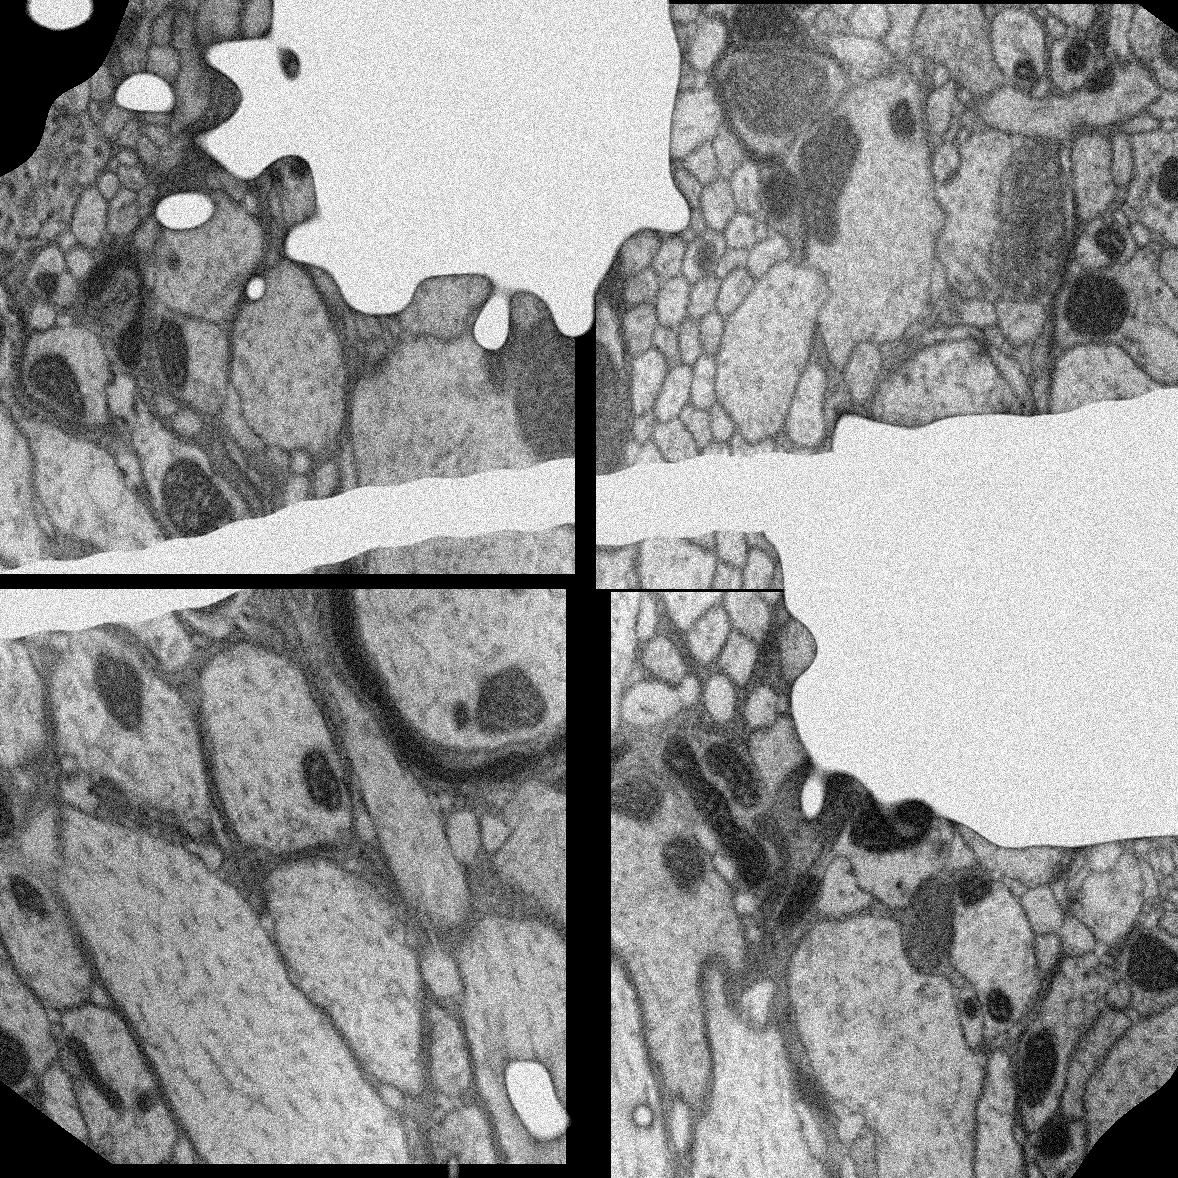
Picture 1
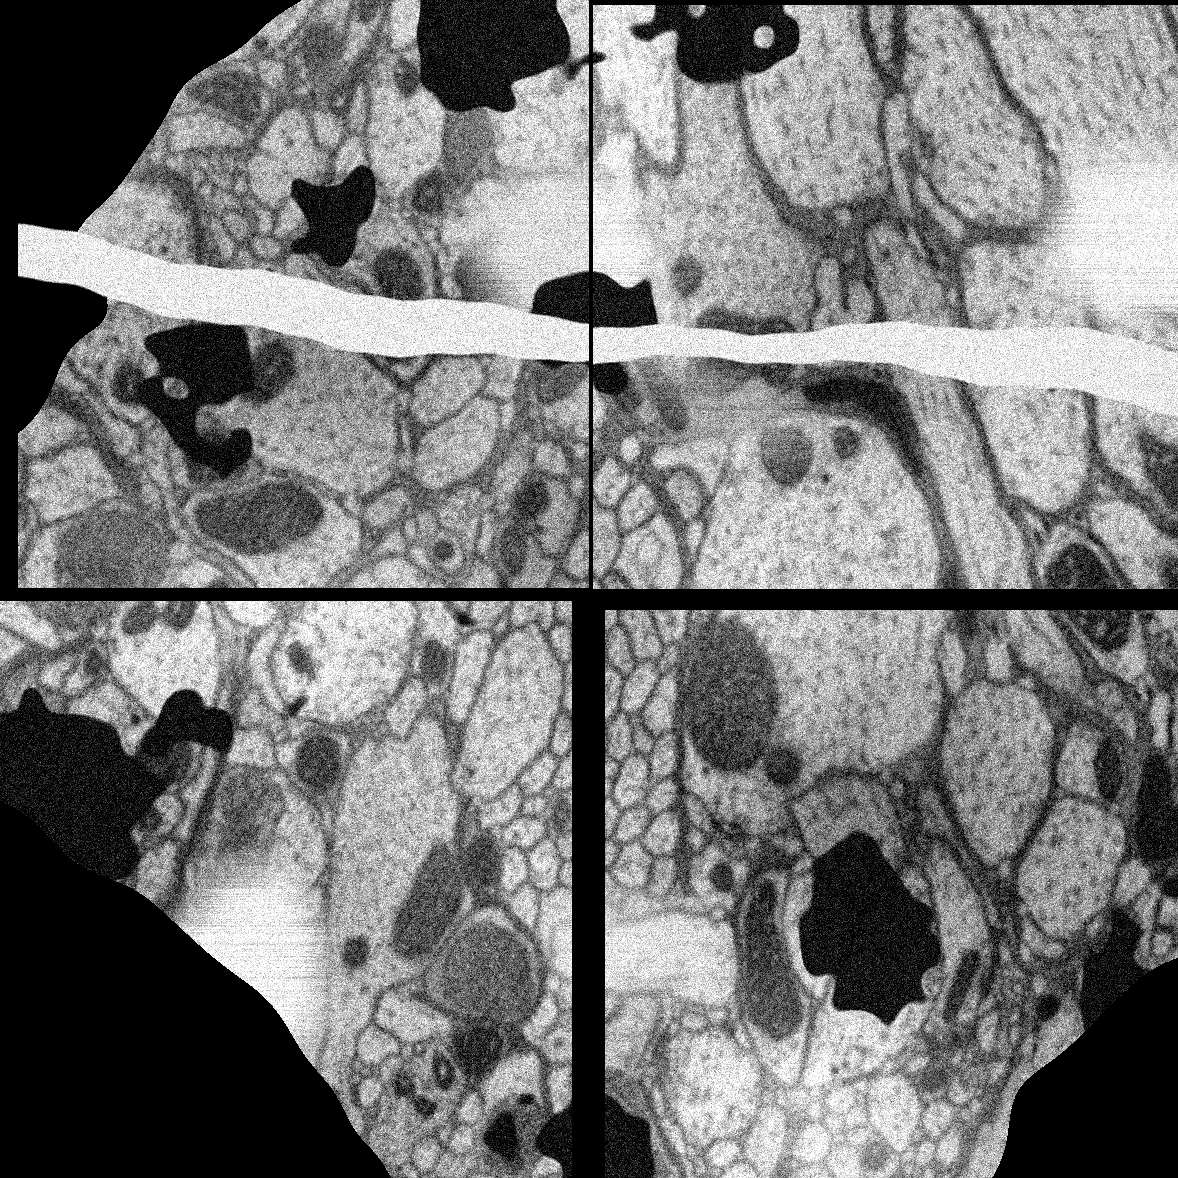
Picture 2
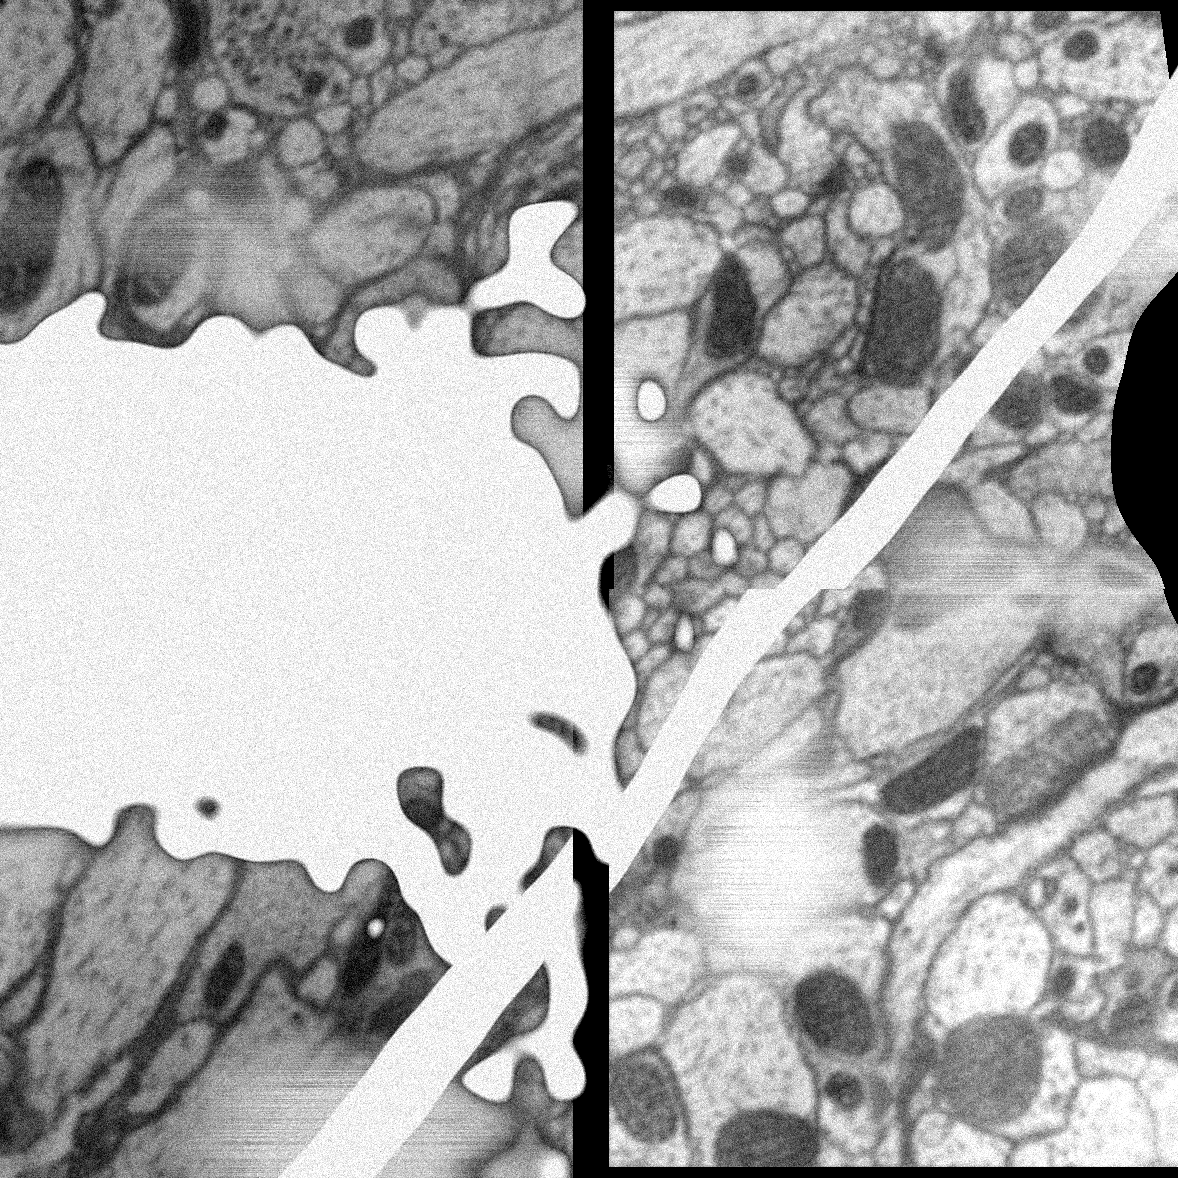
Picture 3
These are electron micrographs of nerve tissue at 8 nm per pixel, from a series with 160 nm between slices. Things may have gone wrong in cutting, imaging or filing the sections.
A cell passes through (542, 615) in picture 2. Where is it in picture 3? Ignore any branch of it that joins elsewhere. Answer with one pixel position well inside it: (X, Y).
(629, 759)

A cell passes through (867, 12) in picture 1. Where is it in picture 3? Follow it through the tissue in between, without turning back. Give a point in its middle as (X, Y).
(1062, 526)

